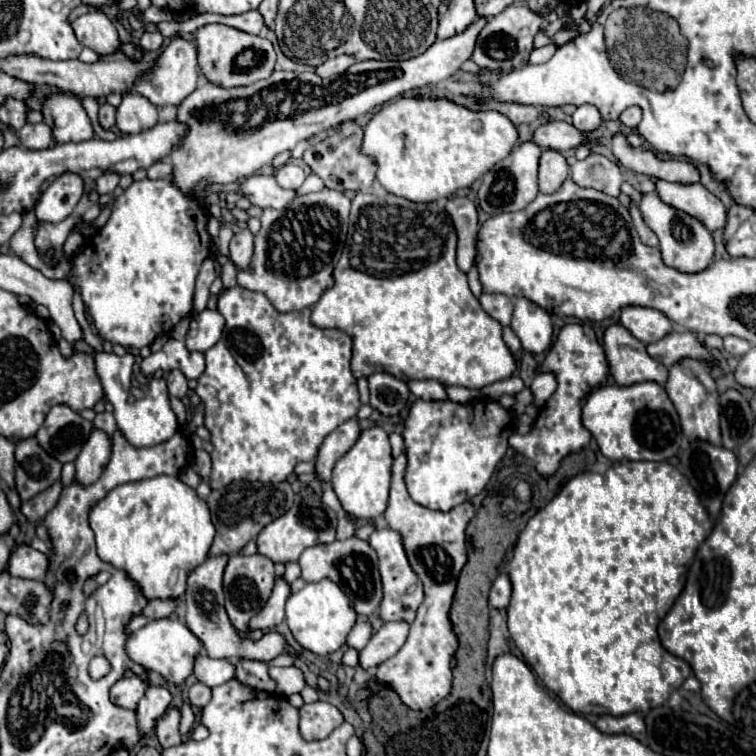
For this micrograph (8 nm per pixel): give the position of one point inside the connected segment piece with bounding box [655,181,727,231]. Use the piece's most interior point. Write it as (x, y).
(694, 199)

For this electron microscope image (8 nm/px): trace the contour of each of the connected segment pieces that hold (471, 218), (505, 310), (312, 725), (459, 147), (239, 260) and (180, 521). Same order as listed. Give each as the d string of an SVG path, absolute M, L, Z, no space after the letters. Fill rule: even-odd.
M457 197L445 203L447 213L453 219L455 231L457 231L457 265L459 269L467 275L469 269L473 267L473 259L475 259L475 241L477 241L477 231L479 231L479 223L477 223L477 209L475 203L469 201L467 197Z
M483 293L479 297L479 303L487 315L497 319L501 325L511 323L511 313L513 313L513 299L507 295L487 295Z
M315 701L301 707L301 723L299 731L305 741L325 739L333 729L337 729L343 723L341 711L327 703L327 701Z
M407 99L383 105L365 125L363 153L377 161L377 181L393 195L413 203L445 199L461 187L471 187L495 163L505 159L519 133L497 111L471 111L447 99Z
M241 229L239 233L233 235L231 243L229 243L229 251L231 251L231 261L237 267L247 269L251 255L253 255L253 233L249 229Z
M169 475L115 487L93 507L89 523L97 537L99 559L125 571L149 601L183 597L187 575L209 557L215 537L207 503Z

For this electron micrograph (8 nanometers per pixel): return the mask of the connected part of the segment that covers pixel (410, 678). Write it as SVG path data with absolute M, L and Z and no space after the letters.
M401 453L393 463L393 481L385 519L391 529L401 533L407 559L425 587L425 601L417 609L415 621L409 625L409 635L403 647L377 667L377 679L391 687L407 707L425 711L435 707L451 691L451 659L459 647L459 641L449 619L449 609L459 573L467 561L465 527L475 515L475 507L471 501L467 501L443 513L415 503L405 487L405 467L407 457Z

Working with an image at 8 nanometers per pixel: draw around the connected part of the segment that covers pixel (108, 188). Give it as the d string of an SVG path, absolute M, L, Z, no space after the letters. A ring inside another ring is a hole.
M107 173L107 175L103 175L103 177L99 177L99 179L95 181L95 187L97 187L97 193L99 193L99 195L113 193L117 185L119 185L119 175L117 175L117 173Z

